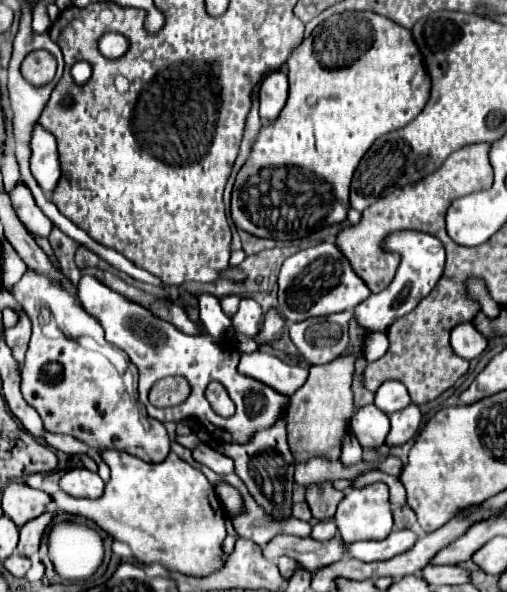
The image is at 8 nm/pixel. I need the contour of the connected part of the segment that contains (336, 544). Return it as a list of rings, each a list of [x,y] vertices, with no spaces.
[[[276,535],[272,541],[266,543],[266,547],[262,549],[262,555],[272,563],[276,563],[280,555],[288,555],[288,557],[304,563],[304,567],[308,567],[313,575],[318,567],[324,567],[324,565],[330,565],[330,563],[342,559],[346,553],[342,551],[342,539],[338,535],[330,541]]]

